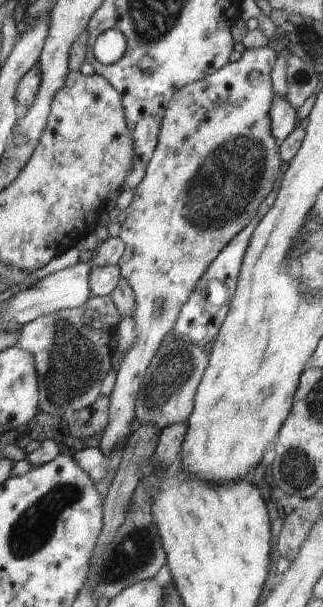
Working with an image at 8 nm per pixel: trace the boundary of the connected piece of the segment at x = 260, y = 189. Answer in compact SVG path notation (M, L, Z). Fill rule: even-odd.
M272 48L246 49L237 62L230 62L215 74L204 78L202 81L188 84L181 90L178 90L169 103L166 117L162 122L159 144L155 151L153 161L150 162L146 177L142 180L141 185L133 192L132 202L122 214L121 229L118 236L125 243L125 252L118 266L121 269L121 274L125 277L125 280L128 280L128 283L132 286L136 294L137 310L133 317L133 322L135 323L135 332L137 335L131 348L125 353L118 370L116 370L117 382L115 389L110 395L109 426L106 428L106 432L104 432L104 437L101 438L101 444L99 446L100 450L106 456L112 452L112 448L116 444L119 442L123 442L122 444L124 444L128 436L132 433L130 432L130 426L132 426L132 420L136 418L135 410L137 400L142 391L143 379L146 377L150 369L150 364L154 361L158 350L162 347L162 342L164 342L166 334L178 322L178 316L180 316L180 312L182 312L184 306L190 300L192 292L196 290L200 278L206 275L208 268L218 259L222 250L225 250L226 246L229 246L230 242L235 237L238 237L238 234L241 234L242 230L245 230L250 225L250 222L254 221L258 210L261 209L262 204L269 197L278 176L281 174L280 168L282 168L283 161L281 158L280 142L276 142L271 126L271 110L273 108L274 98L277 96L273 88L273 69L279 58L279 54L274 52Z

